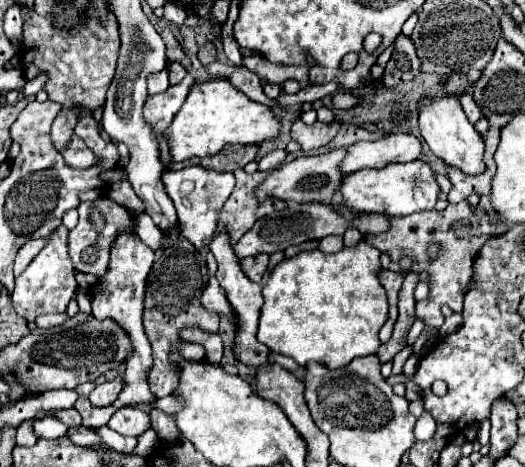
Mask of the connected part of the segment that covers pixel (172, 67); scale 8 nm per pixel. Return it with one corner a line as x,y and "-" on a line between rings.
178,62
168,64
166,68
170,70
170,84
178,84
178,82
188,74
188,70
186,70
182,64
178,64

